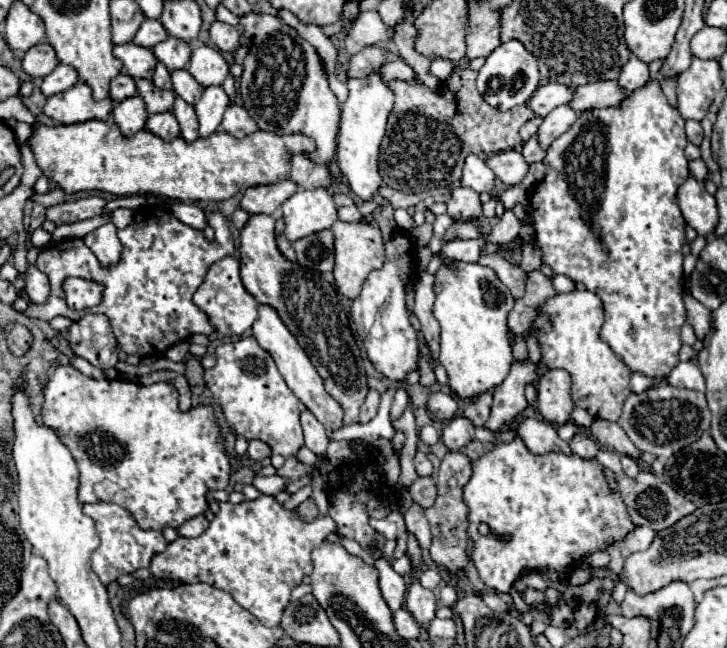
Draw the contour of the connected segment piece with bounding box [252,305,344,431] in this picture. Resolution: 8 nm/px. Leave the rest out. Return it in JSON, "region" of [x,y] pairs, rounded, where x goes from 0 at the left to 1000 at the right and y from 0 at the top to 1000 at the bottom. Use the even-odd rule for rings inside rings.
{"region":[[[358,471],[355,474],[355,495],[347,502],[349,520],[355,523],[355,529],[377,551],[380,566],[385,573],[385,579],[391,582],[393,594],[402,600],[402,606],[418,622],[418,628],[448,659],[448,665],[465,665],[473,659],[473,631],[470,625],[446,600],[446,588],[443,582],[435,576],[435,566],[429,563],[429,557],[424,554],[424,548],[418,545],[418,539],[410,532],[410,526],[402,520],[402,514],[396,514],[393,502],[385,495],[385,489],[380,486],[380,480],[369,471]]]}

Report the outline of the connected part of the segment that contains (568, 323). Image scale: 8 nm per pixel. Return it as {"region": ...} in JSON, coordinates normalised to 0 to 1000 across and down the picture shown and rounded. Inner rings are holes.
{"region":[[[812,449],[770,452],[746,471],[746,483],[735,498],[743,508],[746,557],[757,569],[779,569],[787,582],[787,616],[792,628],[806,631],[814,644],[850,650],[861,613],[869,606],[864,591],[869,573],[864,563],[825,523],[831,502],[831,474],[825,458]]]}

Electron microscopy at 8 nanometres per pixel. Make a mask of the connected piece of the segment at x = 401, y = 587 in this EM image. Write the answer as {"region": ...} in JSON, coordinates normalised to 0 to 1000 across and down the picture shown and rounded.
{"region":[[[528,856],[514,863],[514,875],[523,884],[523,912],[528,927],[539,943],[547,943],[556,934],[556,915],[558,915],[558,900],[553,887],[547,887],[539,878],[539,869]]]}

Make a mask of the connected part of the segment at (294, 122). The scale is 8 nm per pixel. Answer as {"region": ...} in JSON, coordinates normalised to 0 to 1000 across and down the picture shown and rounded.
{"region":[[[344,20],[341,26],[330,26],[330,35],[336,39],[336,51],[344,57],[344,79],[336,91],[336,113],[330,122],[330,150],[336,156],[336,165],[341,177],[355,190],[358,199],[371,205],[421,205],[435,218],[435,233],[426,239],[432,248],[454,252],[462,239],[462,205],[468,190],[468,162],[462,147],[454,140],[451,116],[446,110],[446,100],[440,94],[440,85],[435,73],[429,73],[424,63],[418,63],[402,42],[388,35],[385,29],[374,23],[352,23]]]}

